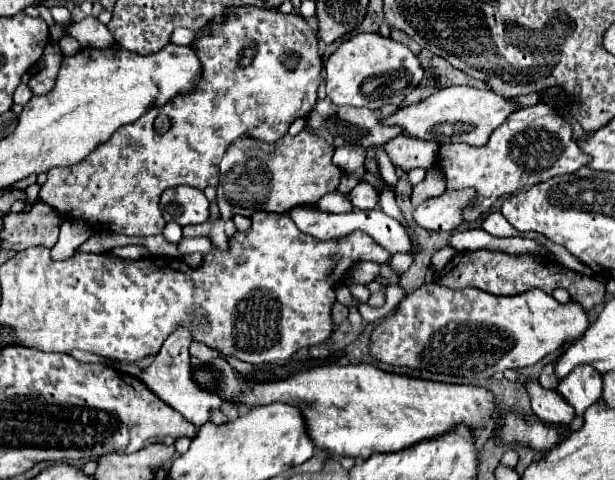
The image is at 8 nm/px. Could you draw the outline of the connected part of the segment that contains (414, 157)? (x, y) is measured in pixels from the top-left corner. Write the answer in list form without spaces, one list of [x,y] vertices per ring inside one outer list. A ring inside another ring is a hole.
[[[398,135],[396,139],[384,145],[392,163],[396,167],[402,167],[404,171],[410,171],[416,167],[422,167],[422,169],[434,167],[438,147],[440,143],[422,143],[422,139],[410,139],[410,135]]]

